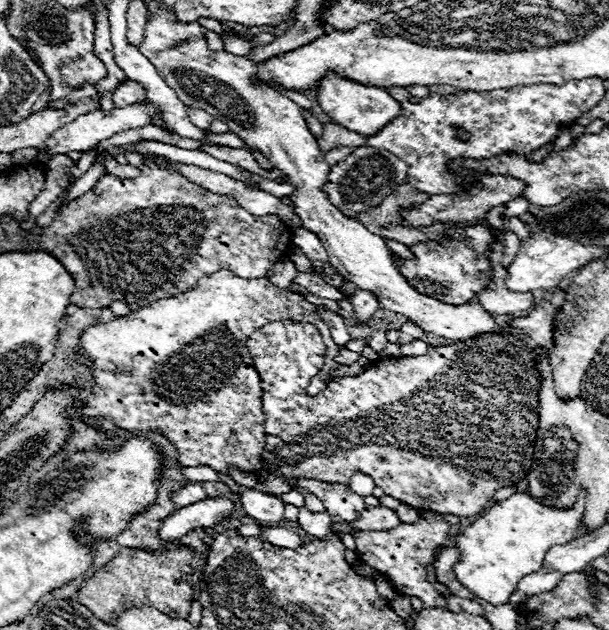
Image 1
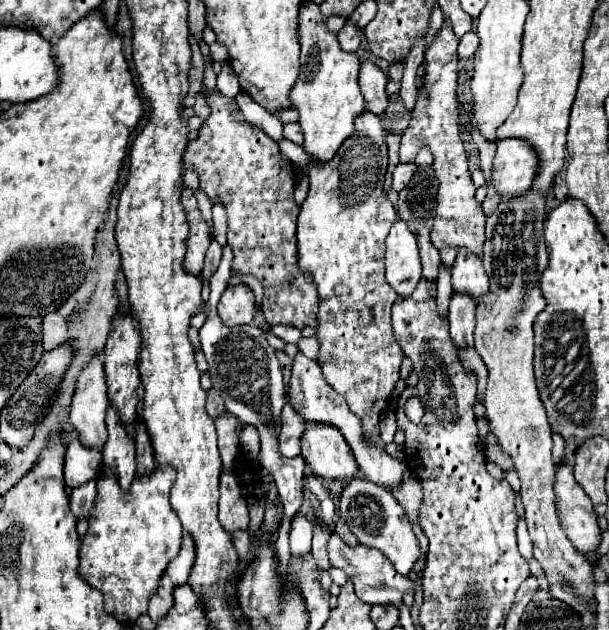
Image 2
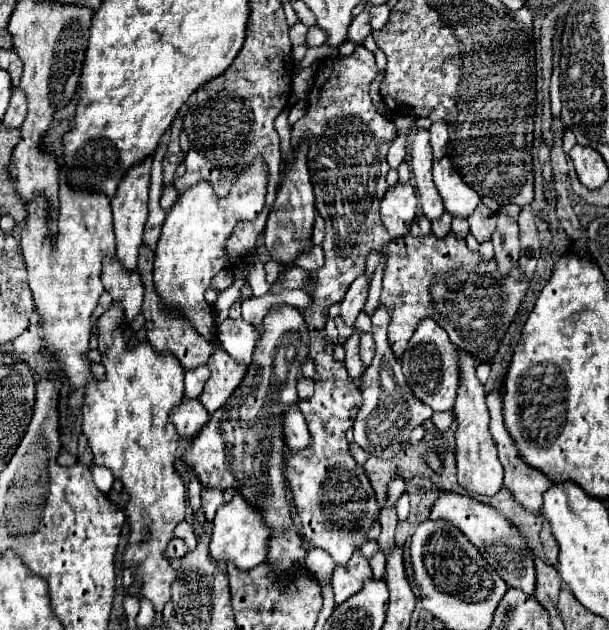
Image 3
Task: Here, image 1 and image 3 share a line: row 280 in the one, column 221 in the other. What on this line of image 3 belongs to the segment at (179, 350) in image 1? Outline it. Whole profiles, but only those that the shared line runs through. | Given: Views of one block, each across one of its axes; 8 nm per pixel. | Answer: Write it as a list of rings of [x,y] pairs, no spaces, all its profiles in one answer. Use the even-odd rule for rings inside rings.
[[[198,182],[188,188],[172,206],[156,248],[154,260],[154,286],[166,306],[180,308],[192,326],[208,340],[216,338],[214,310],[204,300],[212,278],[228,266],[230,256],[224,252],[226,240],[230,238],[236,218],[226,210],[224,200],[216,196],[210,182]]]

